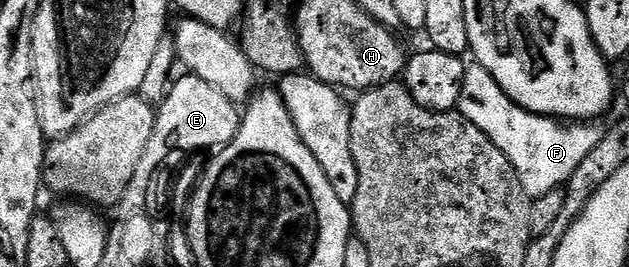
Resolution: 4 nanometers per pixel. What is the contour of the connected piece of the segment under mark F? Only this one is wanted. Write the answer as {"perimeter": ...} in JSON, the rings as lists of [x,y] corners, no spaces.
{"perimeter":[[[475,63],[467,66],[458,111],[508,157],[510,164],[517,169],[525,191],[533,199],[563,188],[584,158],[603,140],[606,132],[594,121],[564,124],[551,116],[524,110],[511,101],[483,66]]]}

